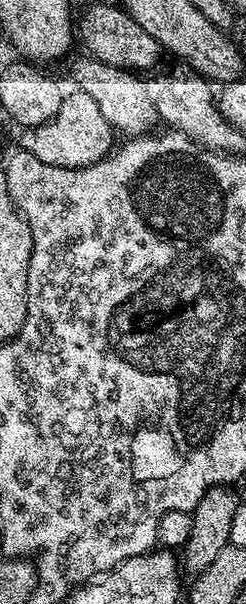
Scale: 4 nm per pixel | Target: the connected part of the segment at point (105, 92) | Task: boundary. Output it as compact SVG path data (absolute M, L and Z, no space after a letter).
M82 55L71 67L70 77L78 84L75 85L77 92L90 96L96 102L96 107L100 107L100 112L104 114L104 119L108 119L115 134L124 134L128 139L147 136L155 130L154 125L159 124L158 112L148 97L145 82L129 70L117 69L94 57Z

